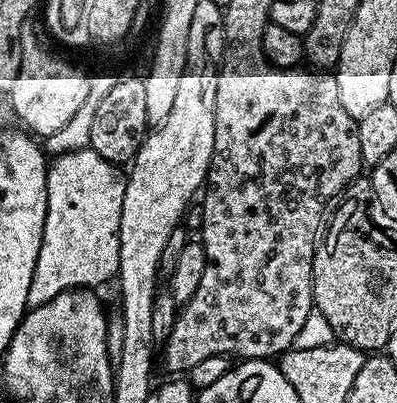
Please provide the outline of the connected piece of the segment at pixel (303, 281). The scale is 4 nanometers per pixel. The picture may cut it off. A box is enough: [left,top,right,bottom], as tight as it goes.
[165,39,365,375]

